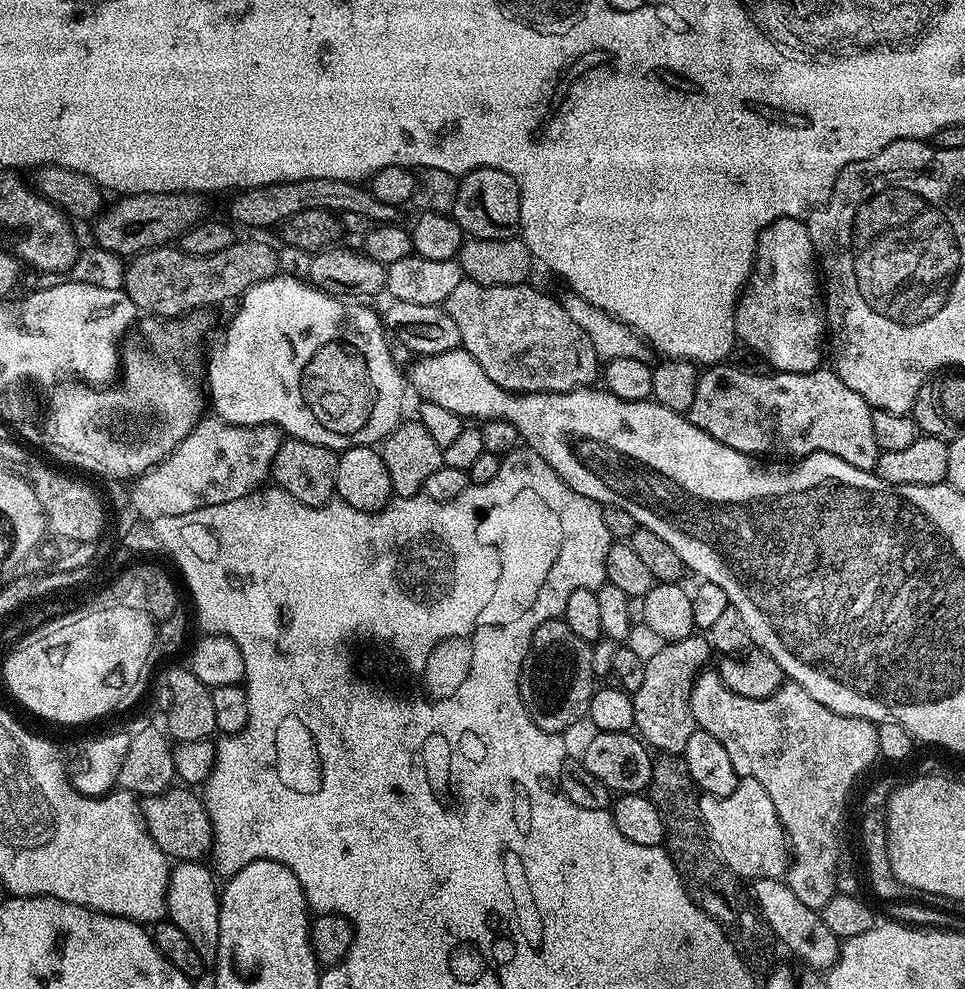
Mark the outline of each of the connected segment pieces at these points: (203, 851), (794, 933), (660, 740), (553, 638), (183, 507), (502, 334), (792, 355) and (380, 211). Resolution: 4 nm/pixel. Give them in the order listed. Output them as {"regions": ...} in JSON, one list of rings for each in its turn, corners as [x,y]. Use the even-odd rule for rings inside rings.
{"regions":[[[[173,786],[162,794],[147,797],[142,804],[144,825],[148,827],[150,838],[154,838],[165,856],[176,862],[203,861],[211,853],[214,843],[212,823],[208,818],[208,811],[204,808],[204,801],[197,793],[195,796],[192,792],[195,791],[188,786]]],[[[758,878],[751,881],[750,888],[761,918],[768,923],[767,931],[781,945],[784,943],[798,959],[805,960],[809,969],[827,970],[834,966],[842,941],[830,926],[826,926],[817,909],[798,902],[798,898],[794,898],[794,890],[790,890],[788,883],[780,878]]],[[[693,634],[665,643],[660,651],[644,661],[646,675],[642,677],[642,686],[631,693],[635,731],[649,749],[657,753],[683,753],[690,734],[697,730],[696,719],[690,710],[690,694],[692,684],[708,660],[708,644],[700,636],[703,635]]],[[[563,619],[547,620],[546,622],[542,622],[542,626],[538,626],[534,630],[534,634],[530,638],[530,650],[528,651],[526,658],[522,662],[522,670],[520,671],[520,697],[522,698],[522,702],[526,706],[526,710],[530,714],[530,718],[542,730],[546,730],[547,732],[562,733],[568,726],[573,725],[577,720],[587,717],[588,707],[590,706],[590,698],[592,697],[593,692],[595,692],[598,687],[597,676],[595,676],[595,674],[593,674],[591,670],[592,649],[593,645],[588,644],[582,638],[578,638],[578,634],[574,634],[574,630],[570,630],[570,626],[566,626]]],[[[208,418],[201,419],[200,423],[194,426],[194,430],[190,430],[186,438],[182,438],[176,451],[169,454],[161,464],[131,481],[132,508],[137,512],[140,520],[152,519],[153,516],[167,513],[190,514],[190,510],[218,506],[222,502],[234,502],[234,498],[242,498],[246,494],[257,491],[269,479],[274,454],[278,454],[282,443],[280,429],[274,424],[238,426],[223,422],[215,423],[211,424]]],[[[461,278],[442,307],[458,325],[462,347],[472,355],[474,362],[478,362],[478,366],[482,366],[486,378],[498,382],[498,386],[507,392],[569,392],[595,385],[602,361],[596,356],[594,342],[590,342],[582,326],[578,326],[578,322],[566,314],[559,299],[551,300],[546,293],[530,285],[525,282],[514,286],[482,286],[473,280]]],[[[787,216],[781,220],[775,220],[770,226],[766,226],[766,230],[762,230],[762,234],[758,238],[758,246],[756,247],[756,261],[752,264],[752,273],[748,275],[748,282],[744,286],[743,292],[740,294],[740,300],[736,304],[736,334],[739,343],[745,348],[752,348],[756,355],[764,360],[764,363],[771,366],[778,372],[814,372],[821,367],[823,358],[826,356],[826,309],[822,303],[821,293],[818,291],[818,261],[816,251],[810,242],[810,234],[808,233],[808,225],[803,219],[795,216]]],[[[300,179],[294,182],[264,184],[258,188],[243,189],[233,196],[235,197],[228,206],[228,218],[237,225],[241,225],[244,220],[272,220],[275,225],[279,225],[303,210],[320,208],[337,214],[360,214],[376,223],[394,224],[403,219],[401,207],[378,202],[367,187],[348,180]]]]}

